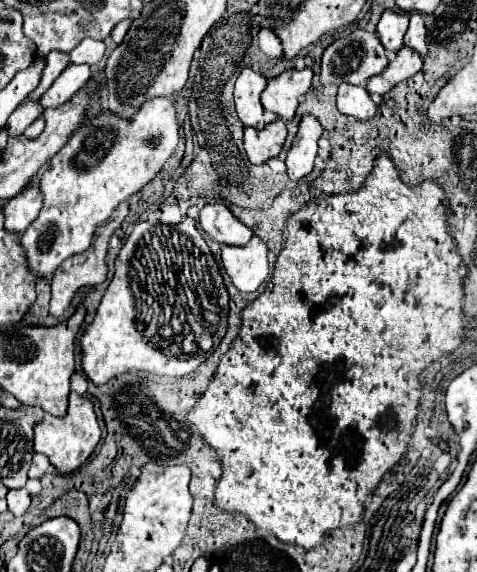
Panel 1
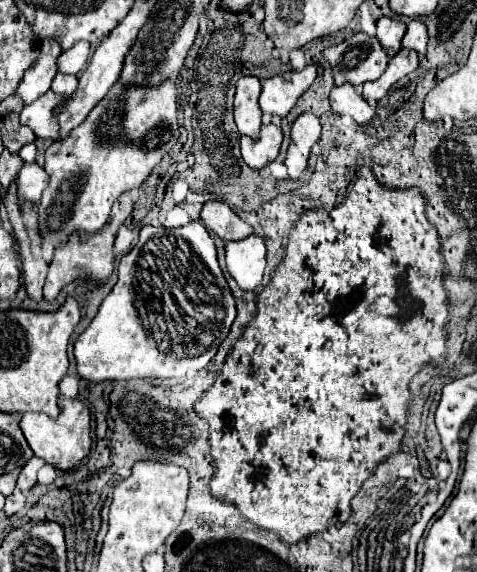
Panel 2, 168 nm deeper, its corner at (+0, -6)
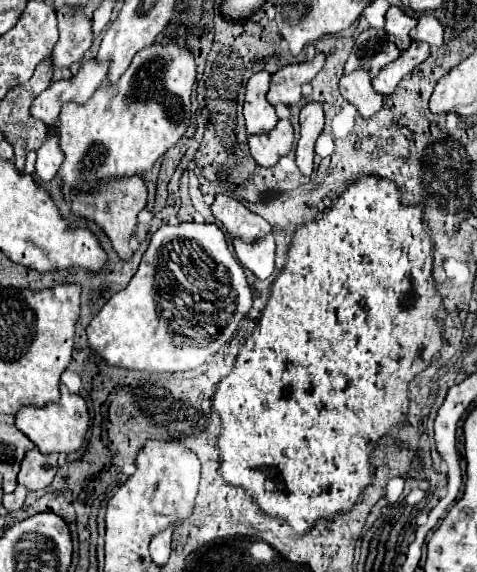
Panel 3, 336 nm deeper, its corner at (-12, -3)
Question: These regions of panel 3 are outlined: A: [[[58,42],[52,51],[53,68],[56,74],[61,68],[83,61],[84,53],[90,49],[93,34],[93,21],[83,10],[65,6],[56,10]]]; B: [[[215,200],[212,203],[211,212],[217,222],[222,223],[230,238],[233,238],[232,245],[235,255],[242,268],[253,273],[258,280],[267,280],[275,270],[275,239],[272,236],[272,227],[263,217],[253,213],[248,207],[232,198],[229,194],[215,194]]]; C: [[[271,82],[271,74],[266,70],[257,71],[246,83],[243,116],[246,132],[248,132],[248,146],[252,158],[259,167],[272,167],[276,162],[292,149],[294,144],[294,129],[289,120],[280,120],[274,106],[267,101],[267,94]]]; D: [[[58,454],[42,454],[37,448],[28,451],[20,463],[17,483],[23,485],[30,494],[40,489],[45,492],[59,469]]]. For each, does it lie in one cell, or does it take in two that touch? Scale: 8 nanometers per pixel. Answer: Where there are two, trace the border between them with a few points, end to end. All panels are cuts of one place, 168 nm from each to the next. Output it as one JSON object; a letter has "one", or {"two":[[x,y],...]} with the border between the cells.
{"A":"one","B":{"two":[[271,232],[250,241],[239,237],[233,238]]},"C":{"two":[[278,120],[267,132],[249,134]]},"D":"one"}

